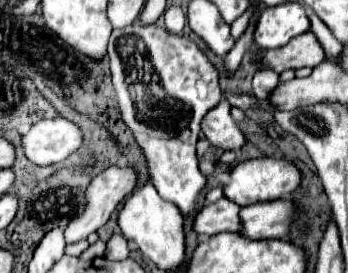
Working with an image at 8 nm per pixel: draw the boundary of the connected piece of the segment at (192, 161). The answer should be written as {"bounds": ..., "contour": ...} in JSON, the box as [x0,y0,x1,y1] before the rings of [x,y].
{"bounds":[109,22,223,216],"contour":[[[133,22],[127,28],[119,28],[111,32],[109,58],[111,58],[113,86],[117,92],[123,122],[135,134],[137,144],[143,148],[147,156],[153,186],[157,188],[159,196],[175,204],[183,216],[191,214],[197,208],[197,198],[207,184],[205,176],[197,168],[197,156],[195,156],[195,144],[201,130],[201,120],[223,98],[217,70],[203,56],[197,44],[191,42],[189,38],[169,34],[165,28],[159,28],[155,24],[143,26],[141,22]]]}

